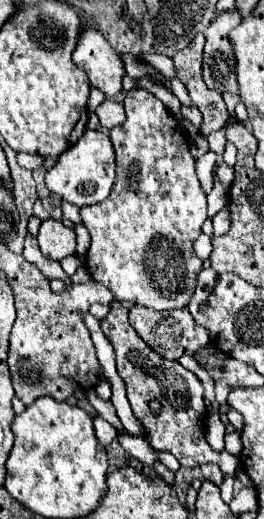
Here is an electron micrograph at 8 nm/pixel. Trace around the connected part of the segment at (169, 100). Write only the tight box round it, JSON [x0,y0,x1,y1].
[137,79,183,123]

